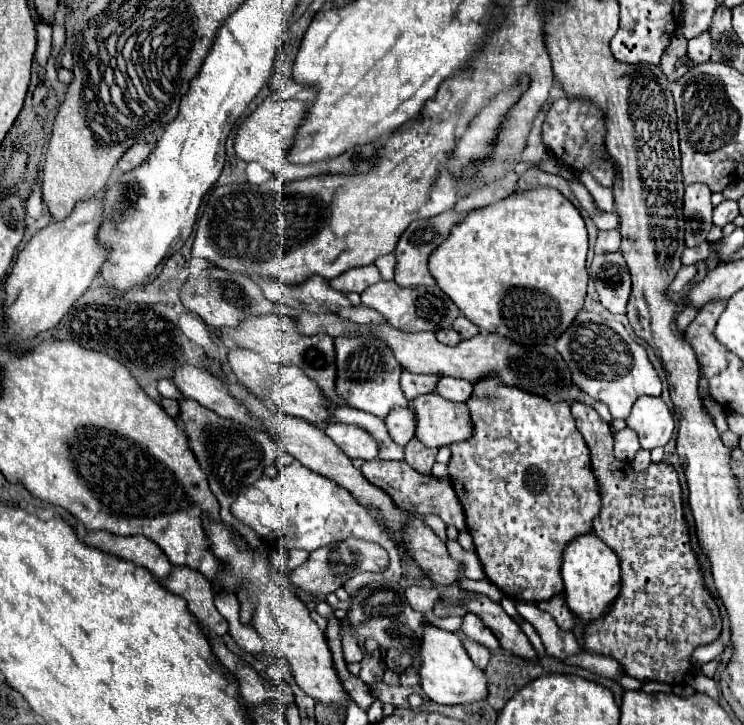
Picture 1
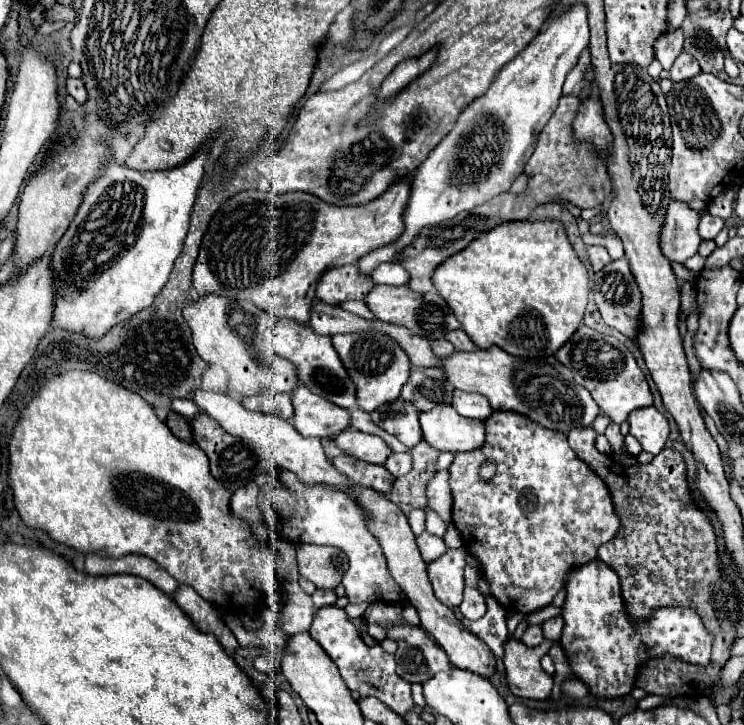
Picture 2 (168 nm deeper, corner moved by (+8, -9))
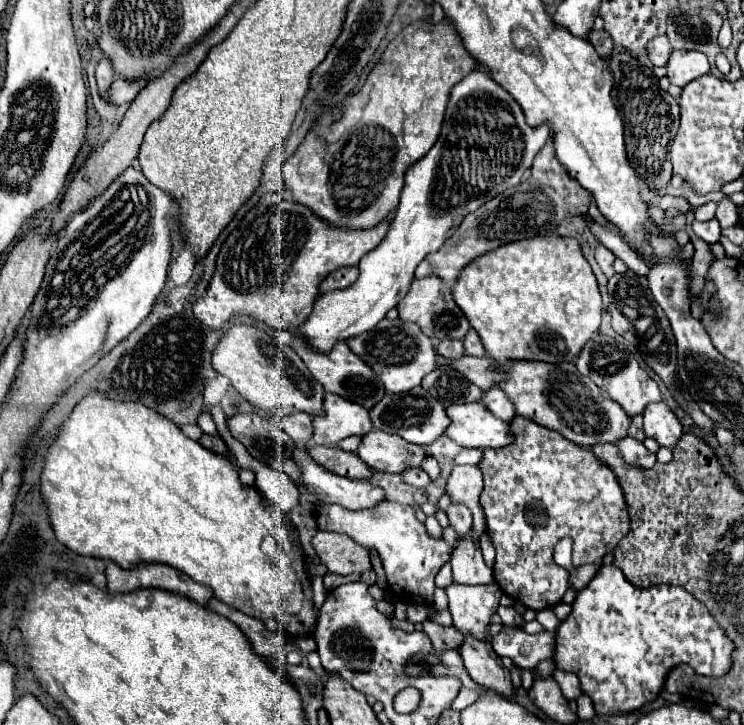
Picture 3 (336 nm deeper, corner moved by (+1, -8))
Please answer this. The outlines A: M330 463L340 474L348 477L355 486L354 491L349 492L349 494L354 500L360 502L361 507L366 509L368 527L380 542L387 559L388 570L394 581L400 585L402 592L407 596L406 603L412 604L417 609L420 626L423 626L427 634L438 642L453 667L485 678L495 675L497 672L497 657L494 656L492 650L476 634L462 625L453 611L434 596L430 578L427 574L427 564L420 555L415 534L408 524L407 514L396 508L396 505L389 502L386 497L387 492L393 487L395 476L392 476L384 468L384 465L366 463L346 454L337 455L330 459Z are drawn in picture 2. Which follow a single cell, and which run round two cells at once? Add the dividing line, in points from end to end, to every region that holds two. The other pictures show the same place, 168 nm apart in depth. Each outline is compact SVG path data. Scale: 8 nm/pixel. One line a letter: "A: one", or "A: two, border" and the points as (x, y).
A: two, border (355, 486), (363, 485), (385, 495)

